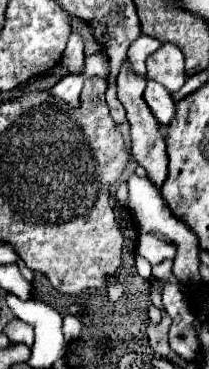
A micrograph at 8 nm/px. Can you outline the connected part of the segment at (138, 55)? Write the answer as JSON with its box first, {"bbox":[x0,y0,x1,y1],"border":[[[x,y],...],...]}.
{"bbox":[129,35,161,67],"border":[[[141,35],[137,37],[131,47],[129,47],[129,61],[133,67],[145,67],[145,59],[155,53],[157,49],[161,47],[161,43],[153,37],[147,37],[147,35]]]}

